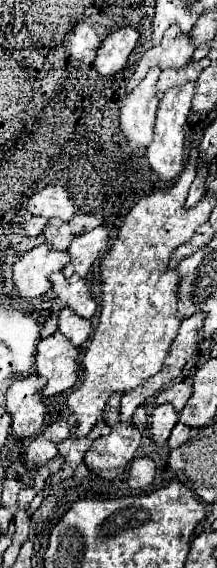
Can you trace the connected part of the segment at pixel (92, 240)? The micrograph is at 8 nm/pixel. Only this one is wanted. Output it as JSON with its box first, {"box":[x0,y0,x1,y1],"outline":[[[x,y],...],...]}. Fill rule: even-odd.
{"box":[63,227,109,277],"outline":[[[95,227],[89,233],[79,235],[71,245],[69,245],[69,253],[71,253],[71,263],[63,269],[63,273],[69,275],[81,275],[85,277],[89,273],[89,269],[93,267],[95,259],[101,257],[101,253],[105,251],[105,247],[109,245],[109,231],[105,227]]]}

